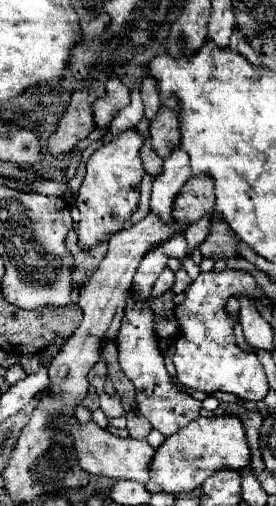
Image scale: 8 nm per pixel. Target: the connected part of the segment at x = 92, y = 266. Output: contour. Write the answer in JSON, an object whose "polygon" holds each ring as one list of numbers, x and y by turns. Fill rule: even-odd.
{"polygon":[[75,229,69,231,65,245,67,245,67,249,69,249,69,253,71,253,73,261,75,261,75,267,73,267,73,271,75,271,75,279,85,279,85,277,89,279,89,277,93,275,93,271,97,269,97,265,99,265,101,259,95,257,95,253,91,253,91,251,85,253,85,251,79,249]]}

